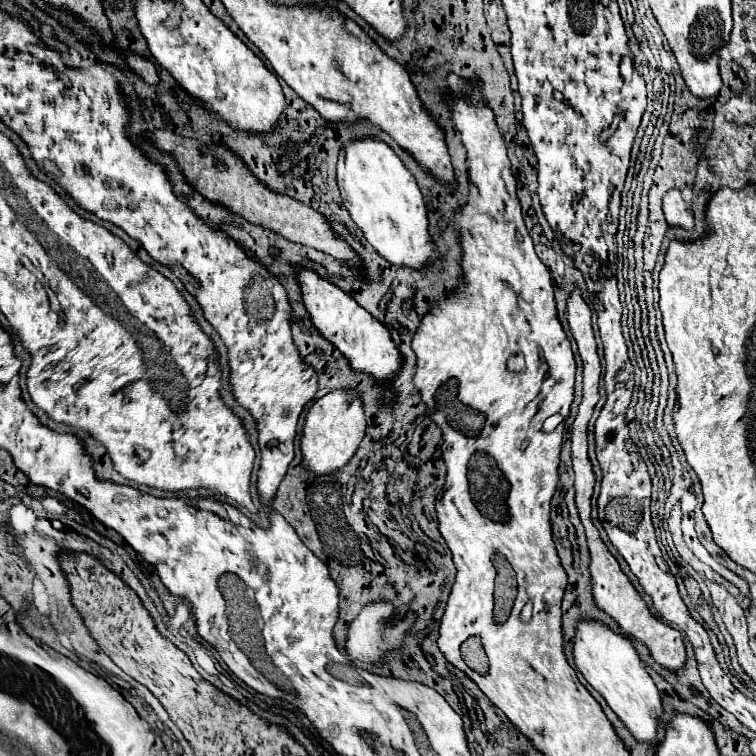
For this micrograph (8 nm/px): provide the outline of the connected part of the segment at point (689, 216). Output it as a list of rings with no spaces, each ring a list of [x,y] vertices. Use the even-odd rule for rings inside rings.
[[[679,190],[667,192],[667,196],[663,198],[663,212],[665,212],[665,220],[667,220],[669,226],[679,226],[679,228],[685,228],[685,230],[695,228],[693,210],[691,210],[689,204],[683,202]]]

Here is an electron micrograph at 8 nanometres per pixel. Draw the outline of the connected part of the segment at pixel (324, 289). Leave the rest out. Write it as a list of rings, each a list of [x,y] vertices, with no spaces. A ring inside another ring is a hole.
[[[297,268],[297,280],[301,284],[305,308],[315,324],[315,328],[347,356],[351,368],[357,372],[369,372],[377,382],[387,382],[393,378],[401,364],[401,354],[389,336],[389,330],[377,322],[369,312],[365,312],[349,294],[333,286],[331,282],[319,278],[311,270]]]

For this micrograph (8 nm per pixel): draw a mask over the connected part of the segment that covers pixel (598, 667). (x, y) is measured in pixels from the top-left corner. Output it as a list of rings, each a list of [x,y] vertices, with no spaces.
[[[579,622],[573,654],[575,666],[579,668],[583,678],[605,698],[609,708],[627,726],[631,736],[641,742],[653,742],[657,736],[659,718],[663,714],[661,692],[643,668],[633,644],[599,622]]]

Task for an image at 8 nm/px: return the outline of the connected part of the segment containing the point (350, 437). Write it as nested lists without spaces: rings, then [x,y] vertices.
[[[341,388],[325,394],[319,398],[305,416],[305,426],[303,426],[303,438],[301,438],[301,452],[303,452],[303,466],[319,476],[319,474],[329,474],[335,468],[343,466],[349,462],[349,458],[355,454],[359,442],[365,436],[367,420],[363,412],[363,400],[357,396],[355,390],[351,388]]]

